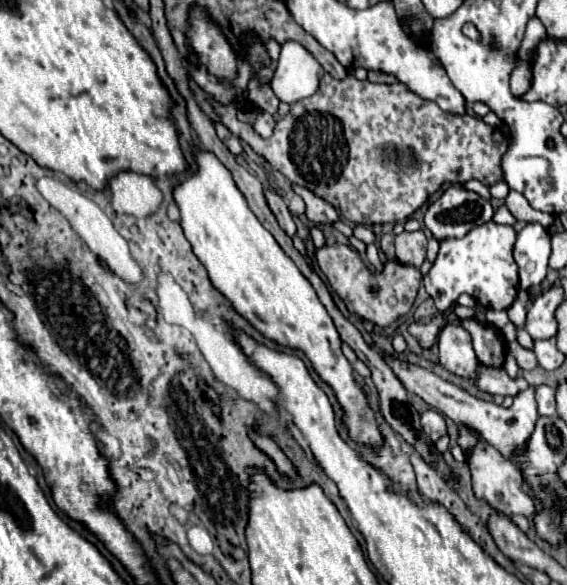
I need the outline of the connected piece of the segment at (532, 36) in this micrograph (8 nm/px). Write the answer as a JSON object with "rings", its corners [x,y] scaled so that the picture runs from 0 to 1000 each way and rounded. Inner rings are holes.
{"rings":[[[938,29],[938,32],[931,36],[928,60],[924,60],[921,77],[917,77],[917,84],[914,84],[914,97],[924,101],[924,104],[935,104],[938,87],[945,84],[945,77],[952,74],[952,67],[959,67],[959,63],[963,63],[963,50],[959,50],[959,43],[952,39],[949,29]]]}

